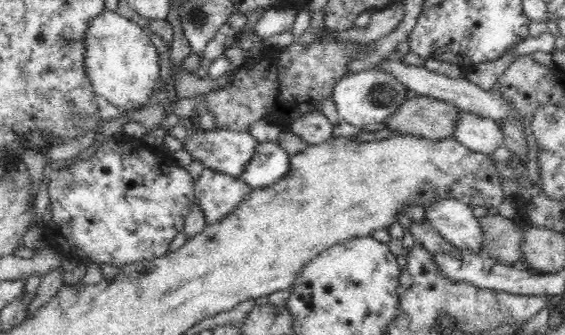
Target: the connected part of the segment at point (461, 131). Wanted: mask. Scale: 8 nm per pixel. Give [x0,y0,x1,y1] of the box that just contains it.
[454,112,505,156]

